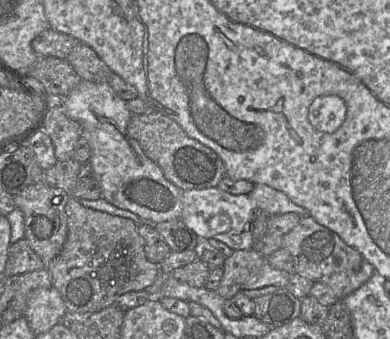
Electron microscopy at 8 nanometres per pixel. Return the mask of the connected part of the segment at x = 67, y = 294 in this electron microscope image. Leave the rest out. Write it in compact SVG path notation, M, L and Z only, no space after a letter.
M70 197L65 206L67 237L60 253L47 266L52 286L58 290L70 313L94 313L116 303L123 294L142 291L153 285L160 266L148 260L137 224L128 218L110 215L82 206Z

